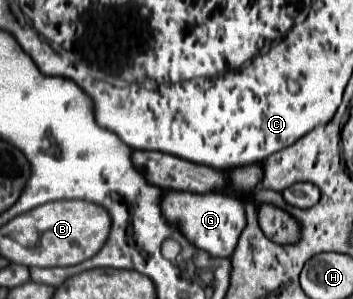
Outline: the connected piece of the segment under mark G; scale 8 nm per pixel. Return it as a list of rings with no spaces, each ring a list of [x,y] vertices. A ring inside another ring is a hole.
[[[164,190],[160,198],[160,210],[170,226],[176,226],[180,234],[198,250],[208,252],[212,258],[230,258],[246,222],[246,202],[240,198],[224,198],[224,194],[180,194],[180,190]]]

